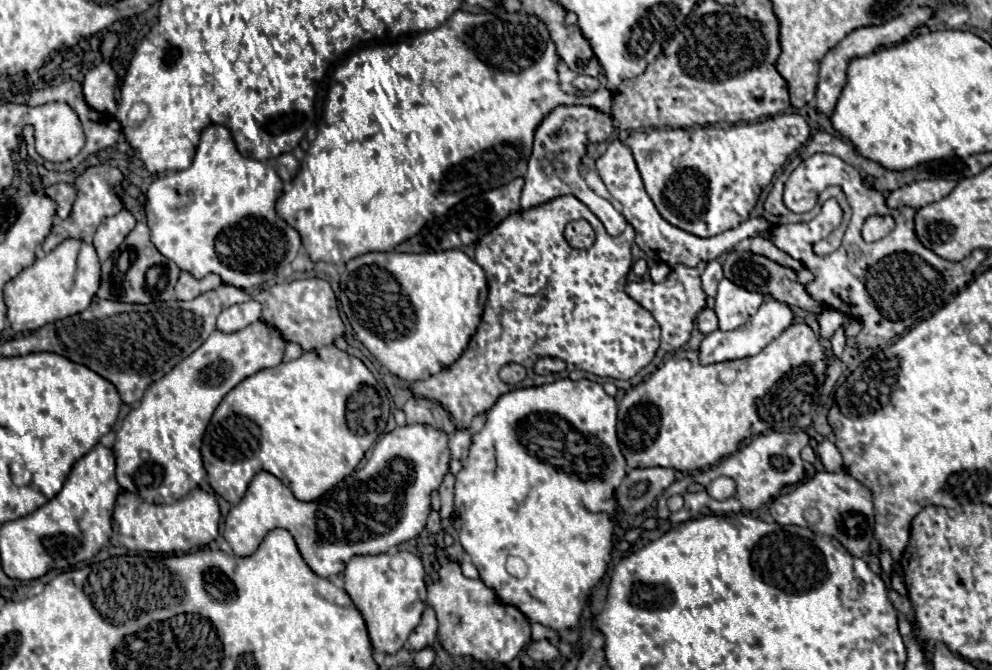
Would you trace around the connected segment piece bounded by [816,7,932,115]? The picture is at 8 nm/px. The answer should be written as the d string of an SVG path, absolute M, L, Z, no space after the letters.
M918 7L918 9L910 11L908 15L904 13L904 15L892 19L892 21L880 25L880 27L860 27L860 29L852 31L848 37L844 37L836 47L832 47L832 49L824 55L824 59L822 59L822 63L820 63L820 75L818 75L818 87L816 87L816 113L830 115L830 113L834 111L836 101L838 101L838 95L840 95L844 83L846 83L846 67L848 67L848 63L850 63L852 59L864 57L864 55L872 53L874 49L878 49L878 47L888 47L888 45L892 45L892 43L902 41L906 35L912 33L912 29L924 25L930 15L932 15L932 9L928 9L928 7Z

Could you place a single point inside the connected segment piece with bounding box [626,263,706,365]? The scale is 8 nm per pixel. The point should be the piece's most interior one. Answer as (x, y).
(674, 303)

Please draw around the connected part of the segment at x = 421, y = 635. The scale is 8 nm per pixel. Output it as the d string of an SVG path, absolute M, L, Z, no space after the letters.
M426 607L422 621L418 623L418 627L408 637L408 647L412 647L412 651L420 651L424 647L430 647L436 641L436 631L438 631L436 613L432 607Z

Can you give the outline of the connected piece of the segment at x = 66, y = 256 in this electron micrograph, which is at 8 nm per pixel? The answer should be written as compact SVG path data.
M66 239L56 249L46 253L42 259L36 259L30 267L20 271L14 279L10 279L4 285L4 303L6 303L6 309L8 309L6 311L8 321L10 321L14 331L26 333L26 331L40 329L46 323L54 323L58 319L64 319L68 315L76 315L90 305L92 297L98 291L98 285L100 285L100 263L98 263L94 247L88 245L88 243L80 243L78 239Z

